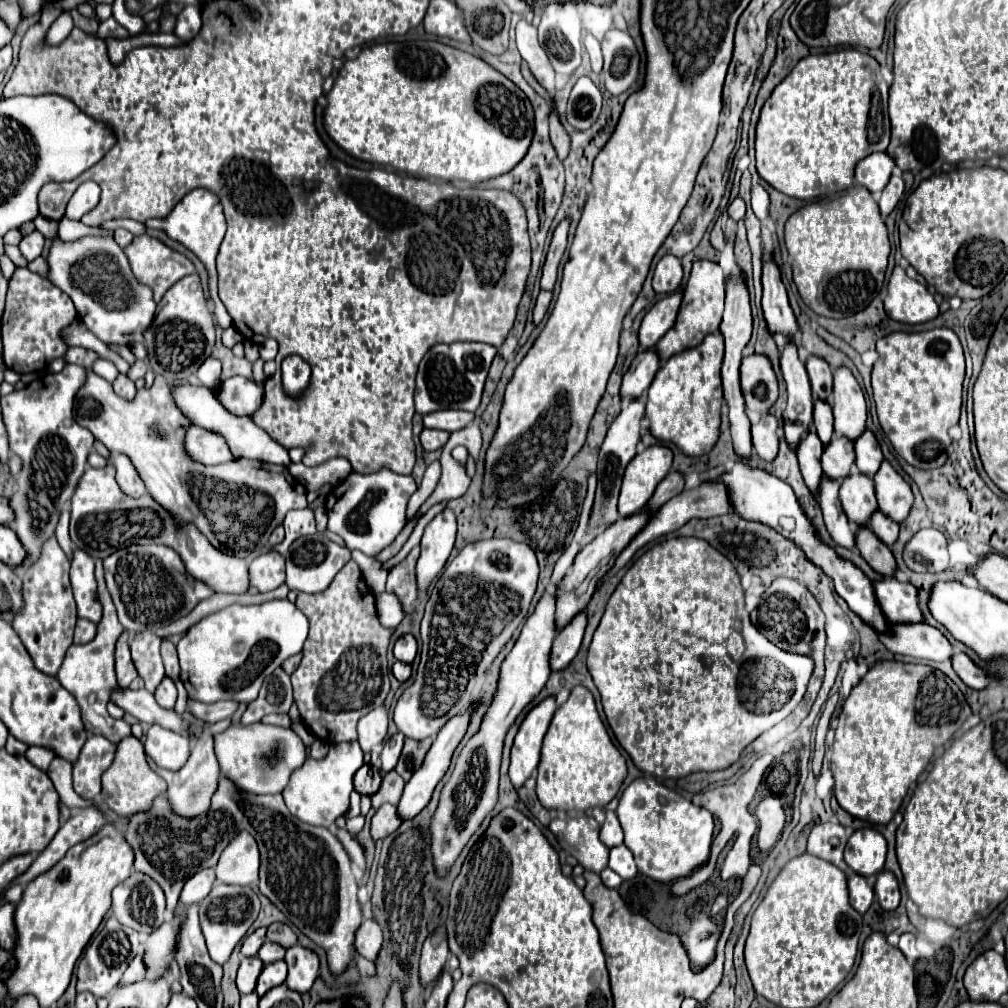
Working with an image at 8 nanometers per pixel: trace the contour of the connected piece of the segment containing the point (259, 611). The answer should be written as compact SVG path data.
M269 600L263 604L231 604L213 612L187 630L177 644L181 682L187 692L201 702L257 698L263 680L273 674L289 656L301 652L309 622L289 600Z

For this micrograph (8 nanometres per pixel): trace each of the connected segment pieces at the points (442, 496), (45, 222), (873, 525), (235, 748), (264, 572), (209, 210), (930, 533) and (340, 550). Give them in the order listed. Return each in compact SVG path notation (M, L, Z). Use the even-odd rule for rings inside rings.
M445 448L443 450L443 456L441 456L441 480L437 482L437 488L433 490L433 494L425 500L423 508L417 512L419 514L425 514L433 504L437 502L443 502L443 500L453 500L453 498L459 498L467 492L471 484L471 478L467 476L467 470L465 466L461 466L461 462L457 462L453 456L451 456L451 450Z
M37 216L37 218L35 218L35 226L37 226L37 230L39 230L45 238L55 238L55 236L57 236L57 222L51 222L49 218Z
M873 512L873 516L869 518L869 528L879 536L879 540L883 540L887 546L891 546L897 536L899 536L899 524L889 520L889 516L885 516L883 512Z
M235 724L225 732L215 736L215 754L221 772L235 782L237 788L253 794L279 794L289 782L289 776L301 768L307 758L305 744L291 728L271 726L271 724Z
M267 552L257 556L249 566L251 586L259 592L271 592L285 582L285 560L279 552Z
M197 188L193 192L189 192L187 196L181 198L181 202L175 204L175 208L169 212L167 218L157 218L157 220L148 220L145 225L152 229L163 230L171 240L181 242L187 250L191 250L207 268L209 272L209 296L215 304L215 316L217 316L217 324L225 330L231 326L231 316L227 314L225 306L221 304L221 300L217 298L217 270L215 270L215 256L219 252L219 244L225 236L225 216L223 216L223 208L219 198L213 192L207 192L203 188Z
M935 528L913 534L903 548L903 560L913 572L941 572L947 568L947 538Z
M315 534L315 536L303 536L297 538L287 554L287 586L295 592L323 592L335 578L335 574L345 566L345 562L351 560L351 552L345 546L339 546L331 542L327 536Z

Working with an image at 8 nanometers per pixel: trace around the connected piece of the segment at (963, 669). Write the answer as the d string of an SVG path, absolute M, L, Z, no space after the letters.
M955 652L953 658L951 658L951 666L955 670L955 674L969 686L969 688L975 688L975 690L981 690L985 688L991 678L985 674L985 670L981 670L979 666L973 664L973 660L963 654L963 652Z

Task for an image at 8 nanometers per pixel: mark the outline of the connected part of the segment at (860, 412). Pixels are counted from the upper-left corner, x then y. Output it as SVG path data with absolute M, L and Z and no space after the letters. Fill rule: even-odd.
M839 366L833 372L833 398L829 400L833 408L833 426L837 436L855 440L865 430L867 406L859 382L849 368Z

